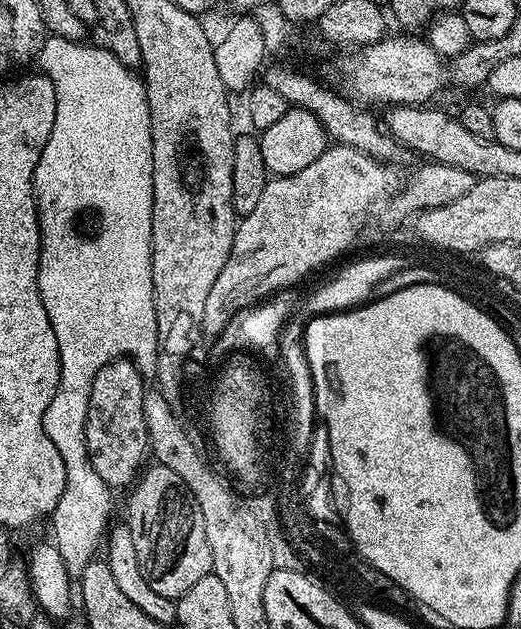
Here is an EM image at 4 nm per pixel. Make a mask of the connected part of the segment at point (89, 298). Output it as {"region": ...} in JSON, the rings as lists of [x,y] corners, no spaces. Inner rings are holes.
{"region":[[[51,36],[45,37],[42,48],[38,55],[38,63],[40,62],[39,69],[51,80],[54,84],[54,92],[56,93],[56,115],[54,116],[54,128],[50,132],[50,140],[46,140],[46,148],[42,148],[42,156],[38,160],[36,165],[36,171],[32,177],[32,189],[36,195],[36,213],[40,216],[40,263],[38,264],[38,292],[42,296],[42,304],[46,308],[46,316],[50,316],[50,324],[54,328],[54,336],[58,340],[58,356],[60,357],[60,383],[58,388],[54,392],[54,400],[50,400],[49,406],[46,407],[44,413],[44,427],[46,428],[46,436],[50,436],[50,441],[53,442],[54,448],[58,448],[59,454],[62,456],[62,464],[66,464],[66,488],[62,492],[62,496],[58,500],[58,504],[52,509],[50,515],[50,523],[52,522],[52,535],[50,535],[51,541],[58,548],[58,552],[62,556],[62,564],[66,564],[66,572],[68,577],[76,580],[79,579],[81,572],[83,572],[86,564],[92,562],[96,557],[96,545],[101,545],[102,539],[105,537],[106,531],[109,529],[110,521],[108,522],[108,516],[112,512],[112,494],[114,494],[113,487],[106,484],[106,480],[102,480],[102,476],[98,476],[98,472],[94,472],[94,464],[90,464],[90,456],[88,455],[88,449],[86,448],[86,416],[88,415],[88,409],[90,408],[90,388],[94,384],[94,376],[98,376],[98,372],[106,364],[115,362],[118,358],[127,358],[136,363],[136,366],[140,369],[141,374],[145,376],[155,375],[160,368],[160,345],[158,344],[158,320],[156,319],[156,309],[154,308],[154,284],[152,283],[152,209],[154,208],[154,160],[152,159],[152,141],[150,140],[150,112],[148,111],[148,98],[144,94],[143,81],[133,71],[129,70],[127,66],[121,64],[112,53],[108,51],[103,45],[100,46],[88,46],[87,41],[75,42],[74,40],[66,40],[65,38],[53,38]],[[83,214],[96,214],[96,231],[93,234],[83,234],[82,231],[76,230],[76,221],[79,220]]]}

